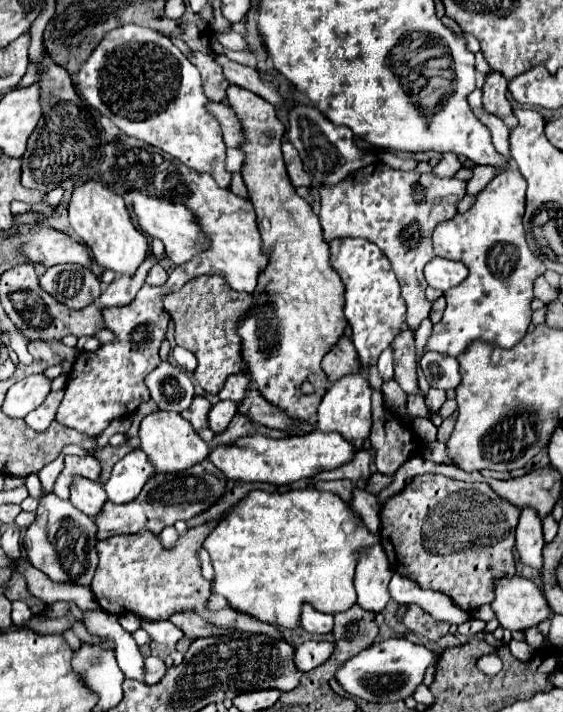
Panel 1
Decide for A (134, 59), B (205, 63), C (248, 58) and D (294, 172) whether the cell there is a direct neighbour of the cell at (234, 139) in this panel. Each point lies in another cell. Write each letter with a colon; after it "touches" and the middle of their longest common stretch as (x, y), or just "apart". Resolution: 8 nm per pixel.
A: touches (218, 124)
B: touches (218, 102)
C: apart
D: apart

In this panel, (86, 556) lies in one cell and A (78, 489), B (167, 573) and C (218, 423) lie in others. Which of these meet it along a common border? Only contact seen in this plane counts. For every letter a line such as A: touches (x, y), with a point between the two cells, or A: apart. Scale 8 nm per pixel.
A: touches (80, 510)
B: touches (97, 562)
C: apart

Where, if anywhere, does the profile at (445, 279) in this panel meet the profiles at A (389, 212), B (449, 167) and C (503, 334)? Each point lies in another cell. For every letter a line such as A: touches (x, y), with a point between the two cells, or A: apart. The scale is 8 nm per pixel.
A: touches (423, 271)
B: apart
C: touches (460, 262)

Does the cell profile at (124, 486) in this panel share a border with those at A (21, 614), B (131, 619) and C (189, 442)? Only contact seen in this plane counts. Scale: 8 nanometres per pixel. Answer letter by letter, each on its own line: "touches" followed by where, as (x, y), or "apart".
A: apart
B: apart
C: touches (149, 459)

